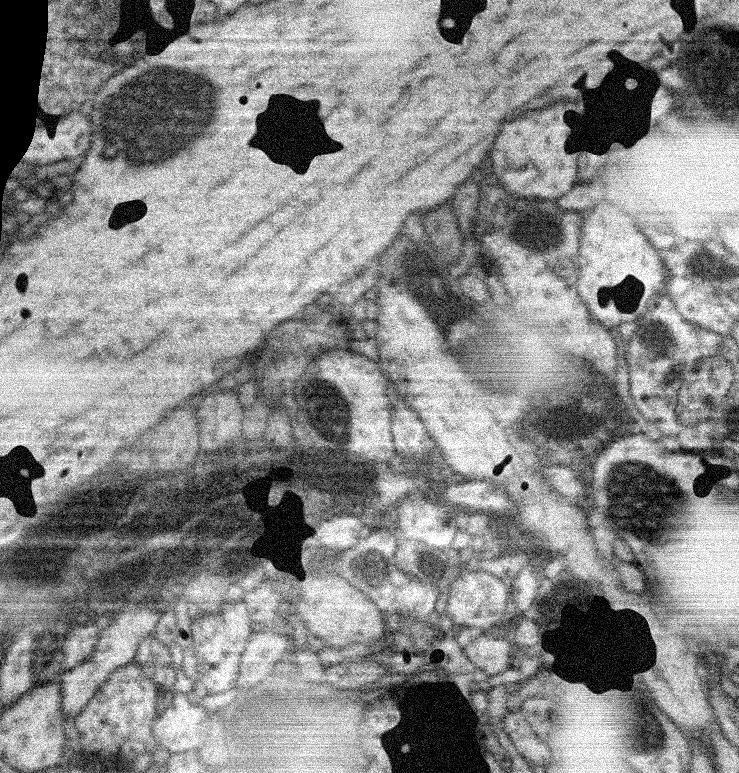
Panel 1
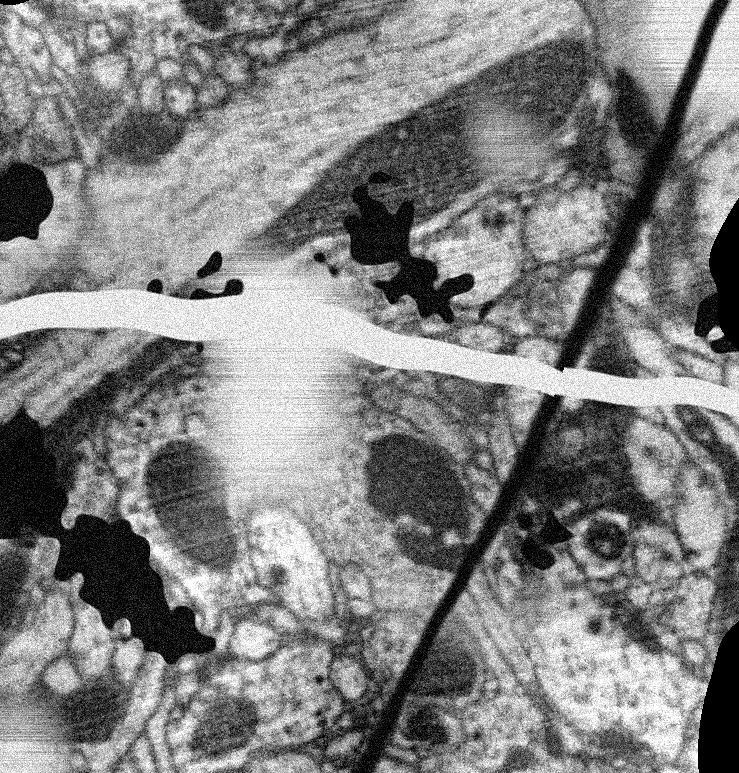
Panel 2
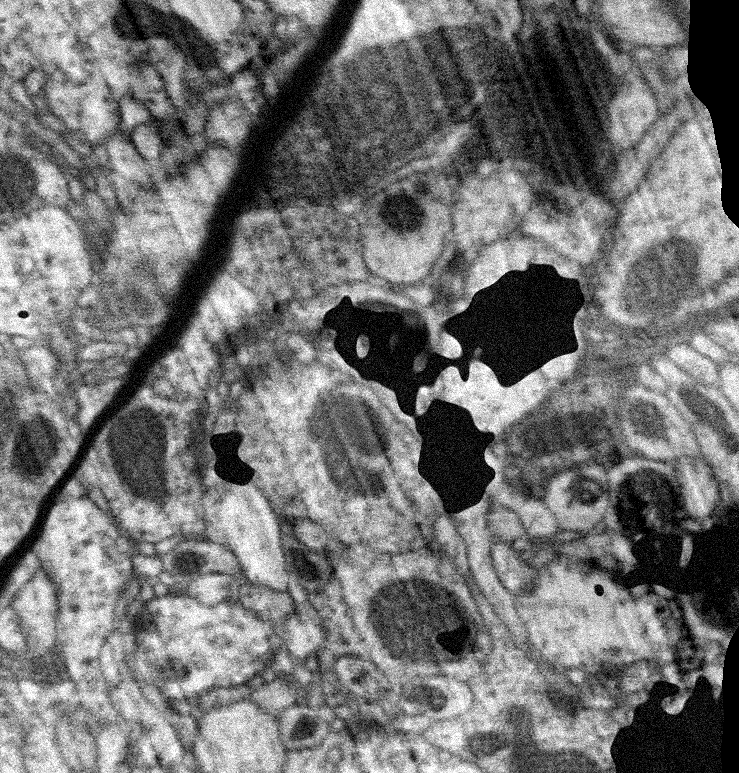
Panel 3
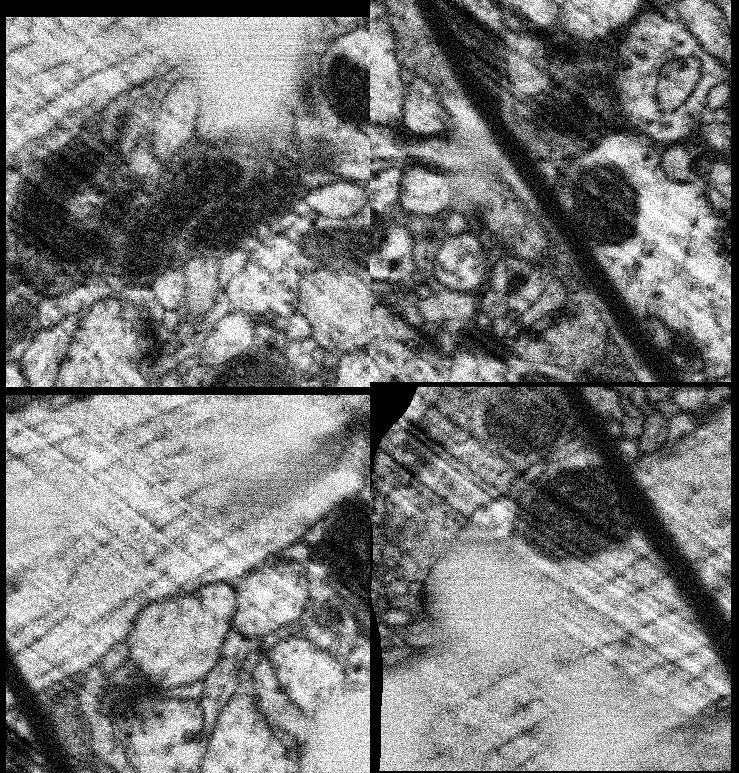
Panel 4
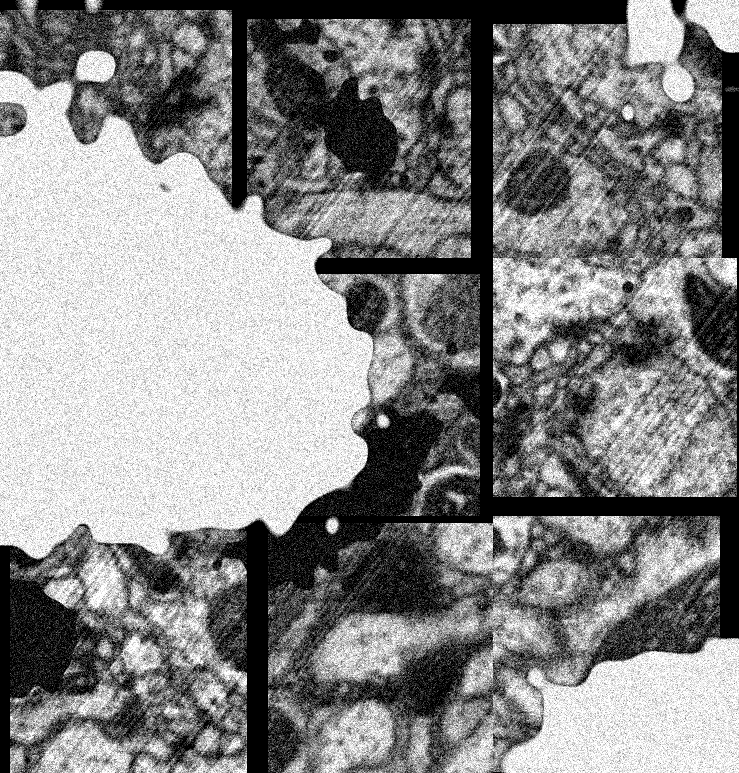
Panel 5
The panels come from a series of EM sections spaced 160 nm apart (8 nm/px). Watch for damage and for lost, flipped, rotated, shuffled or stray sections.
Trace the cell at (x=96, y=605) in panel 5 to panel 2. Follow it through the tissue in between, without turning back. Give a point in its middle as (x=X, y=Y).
(x=286, y=559)

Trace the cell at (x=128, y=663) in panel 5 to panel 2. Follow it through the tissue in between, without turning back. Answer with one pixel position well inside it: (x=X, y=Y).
(x=350, y=680)

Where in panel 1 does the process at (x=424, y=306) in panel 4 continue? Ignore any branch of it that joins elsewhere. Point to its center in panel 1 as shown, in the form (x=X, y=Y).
(x=494, y=656)

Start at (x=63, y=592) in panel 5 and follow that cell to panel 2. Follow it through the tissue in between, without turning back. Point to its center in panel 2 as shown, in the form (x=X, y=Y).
(x=254, y=642)

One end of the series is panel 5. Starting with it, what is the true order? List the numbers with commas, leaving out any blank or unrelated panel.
5, 3, 2, 4, 1

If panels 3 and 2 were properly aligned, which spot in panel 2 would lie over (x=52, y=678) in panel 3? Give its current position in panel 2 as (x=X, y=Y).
(x=103, y=746)

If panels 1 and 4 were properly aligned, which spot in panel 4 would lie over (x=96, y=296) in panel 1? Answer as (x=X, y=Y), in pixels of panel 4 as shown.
(x=476, y=696)

